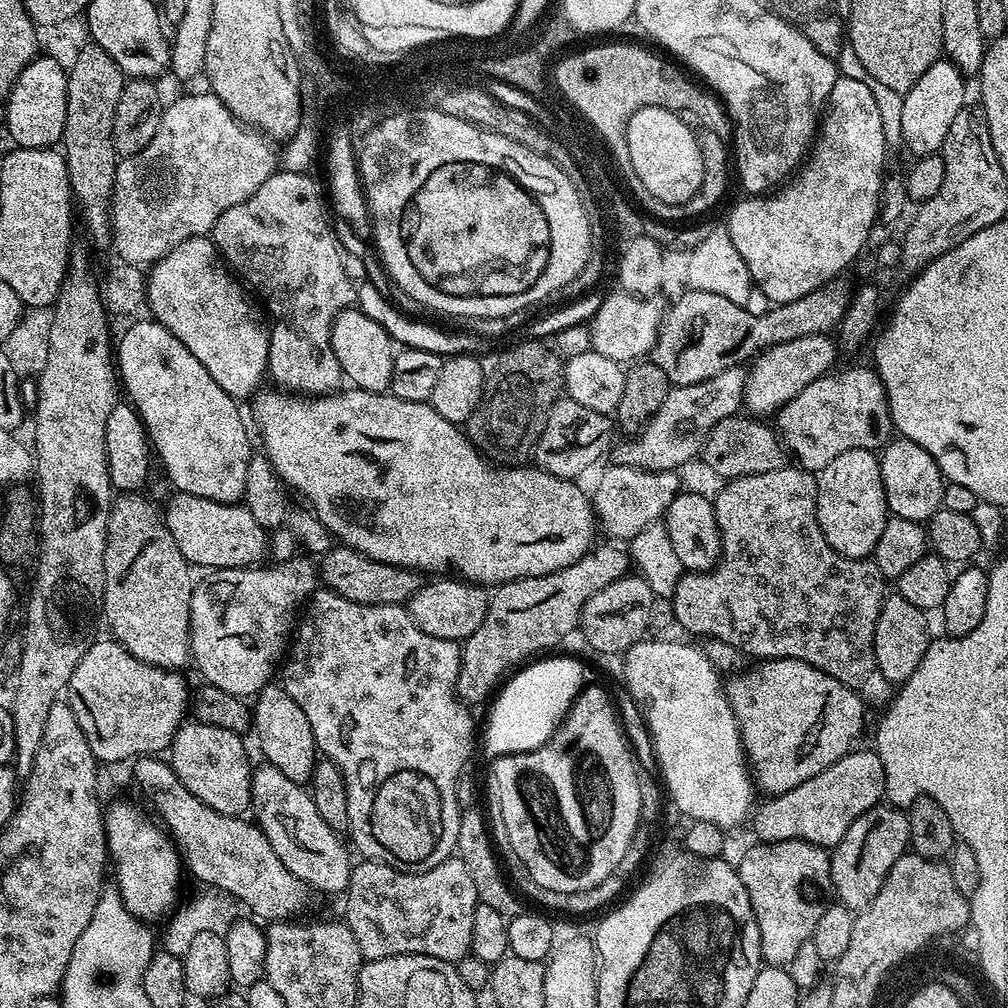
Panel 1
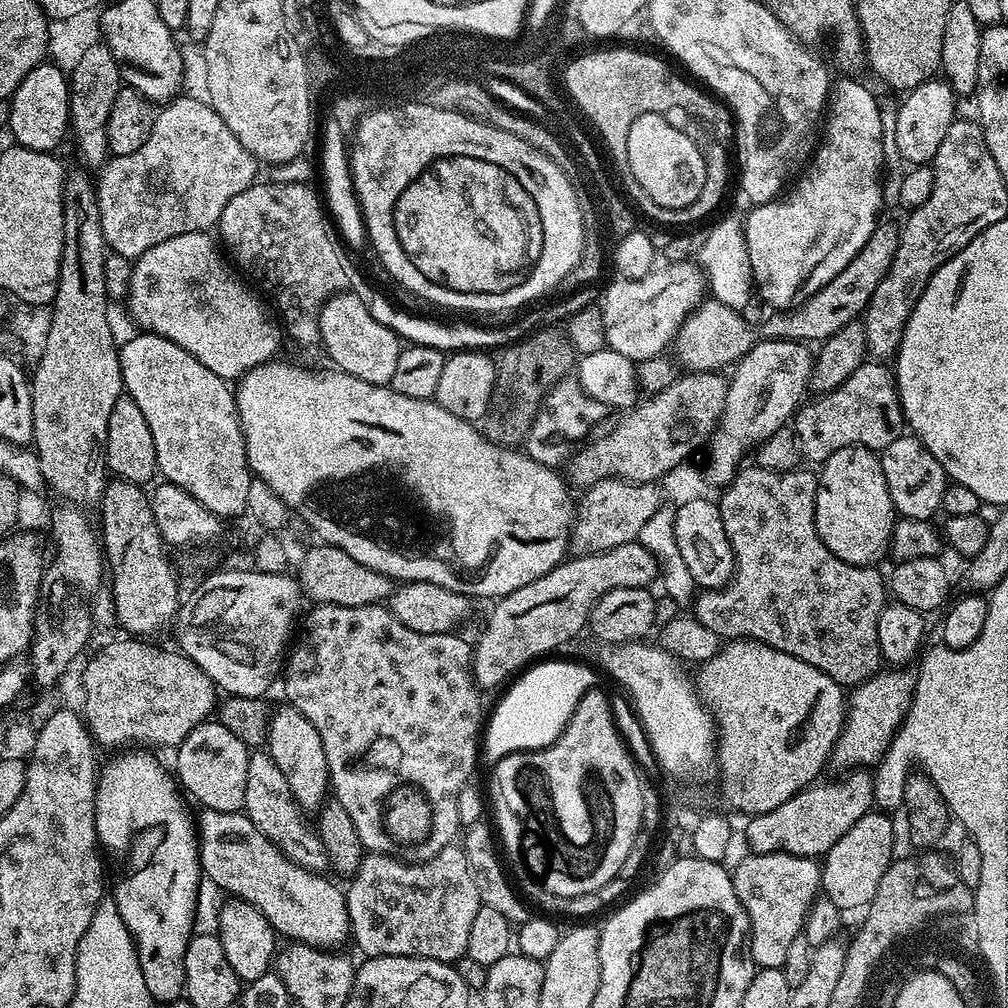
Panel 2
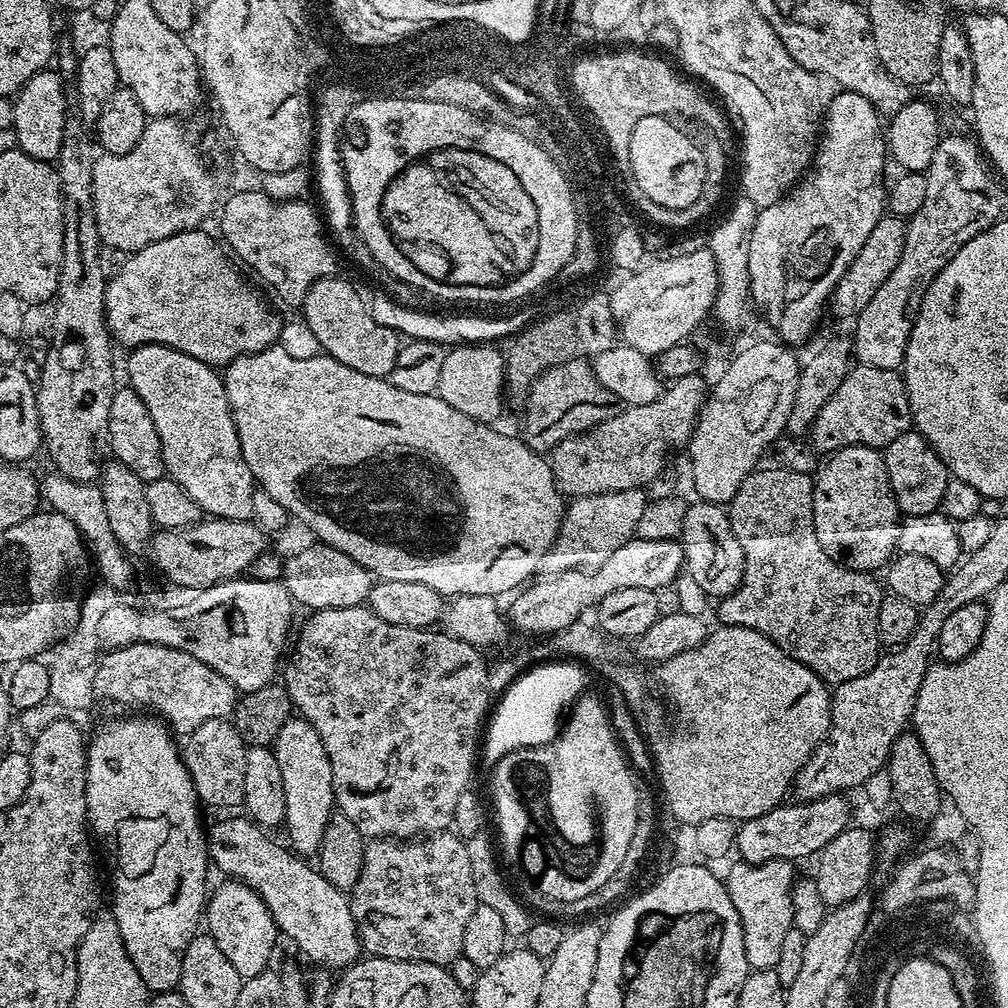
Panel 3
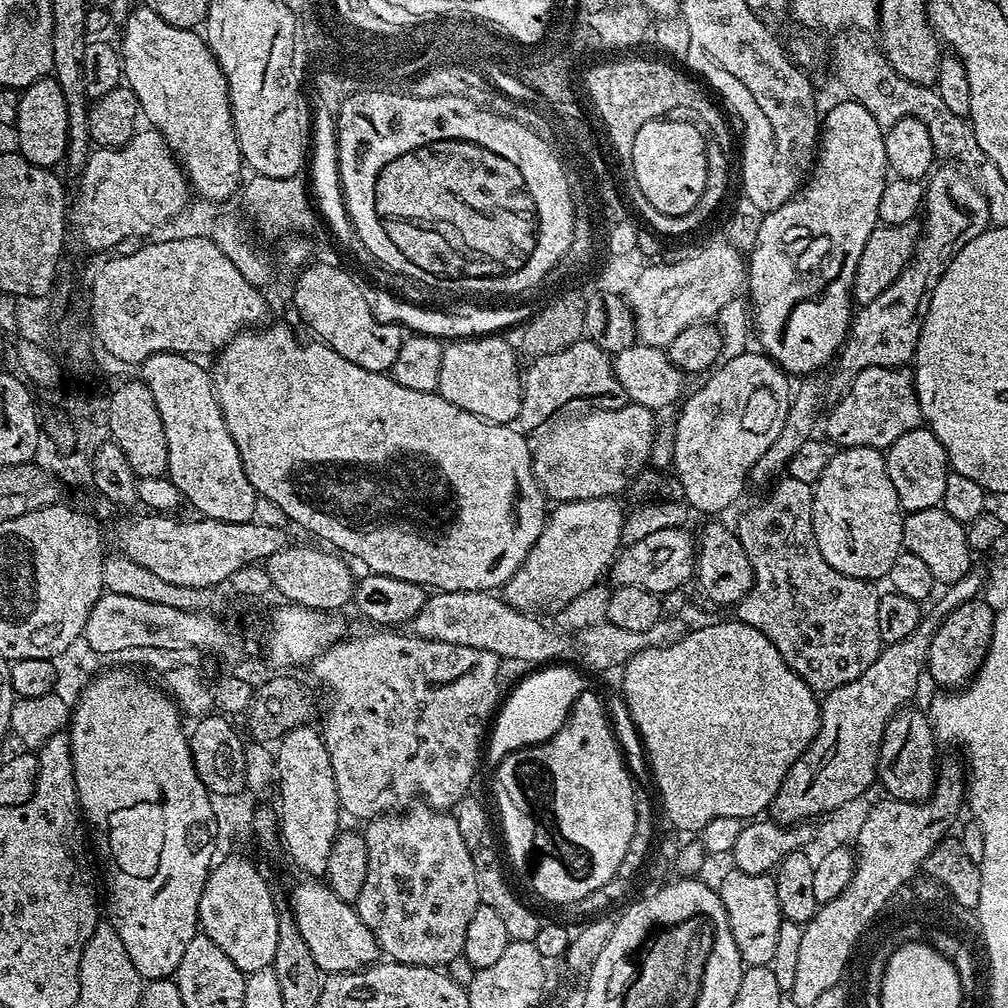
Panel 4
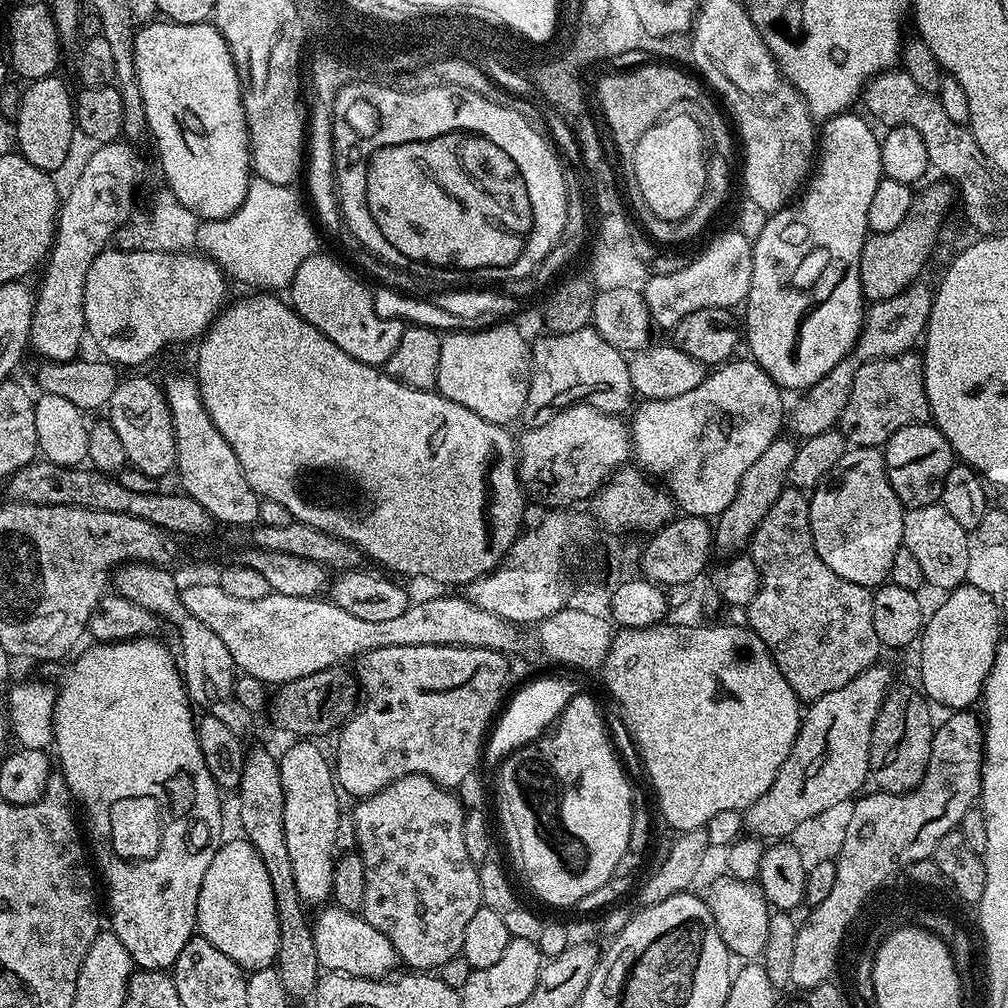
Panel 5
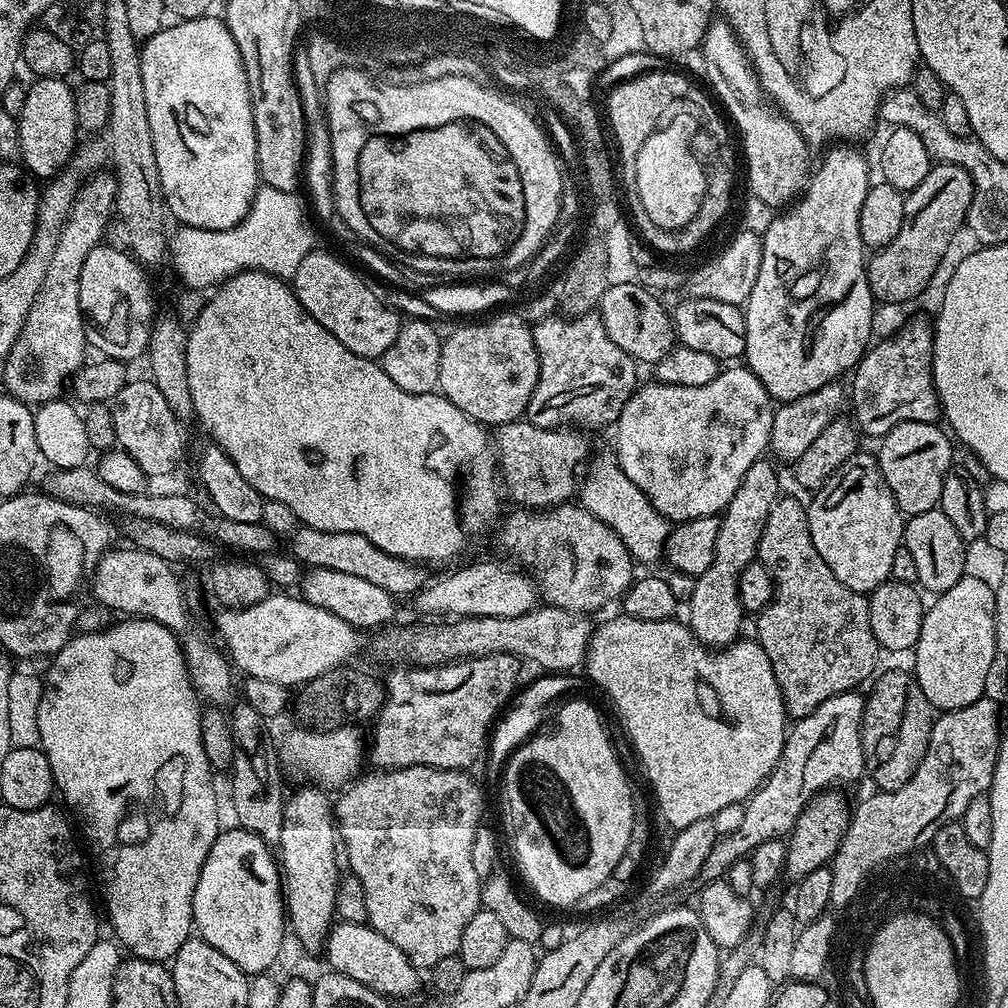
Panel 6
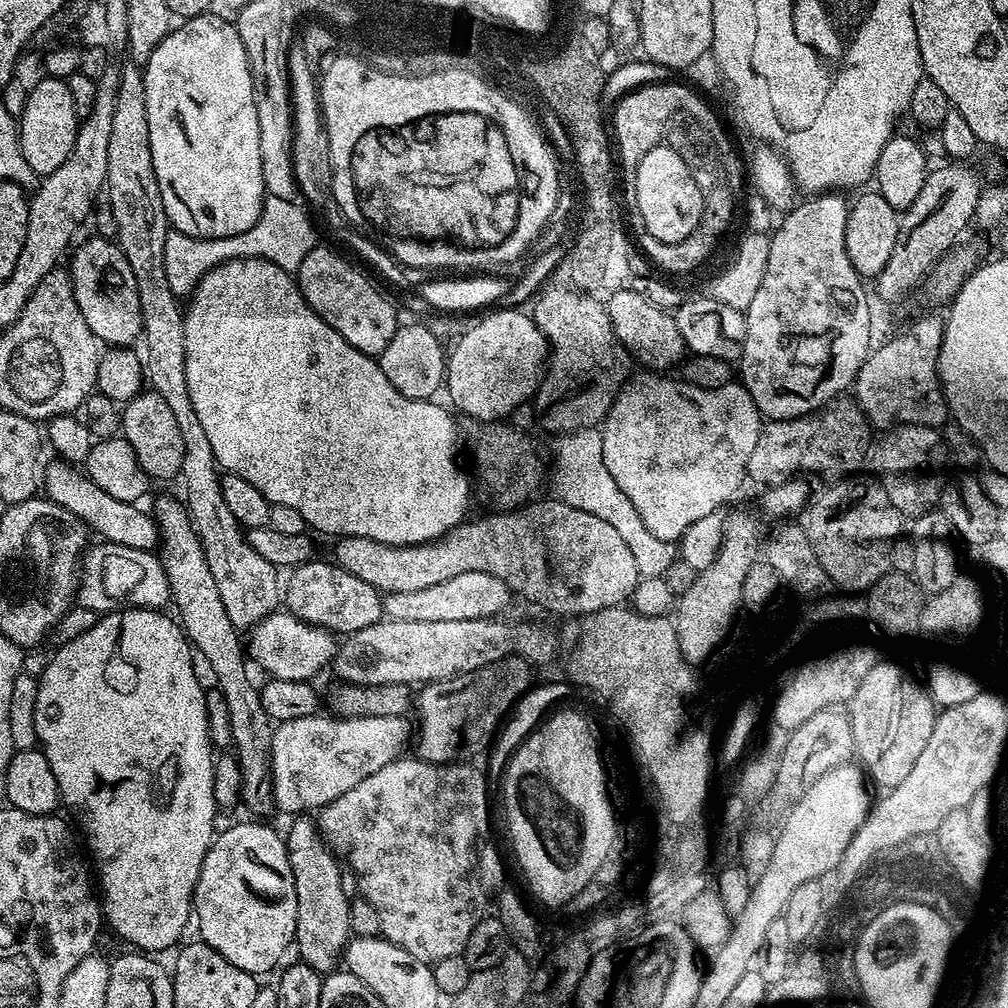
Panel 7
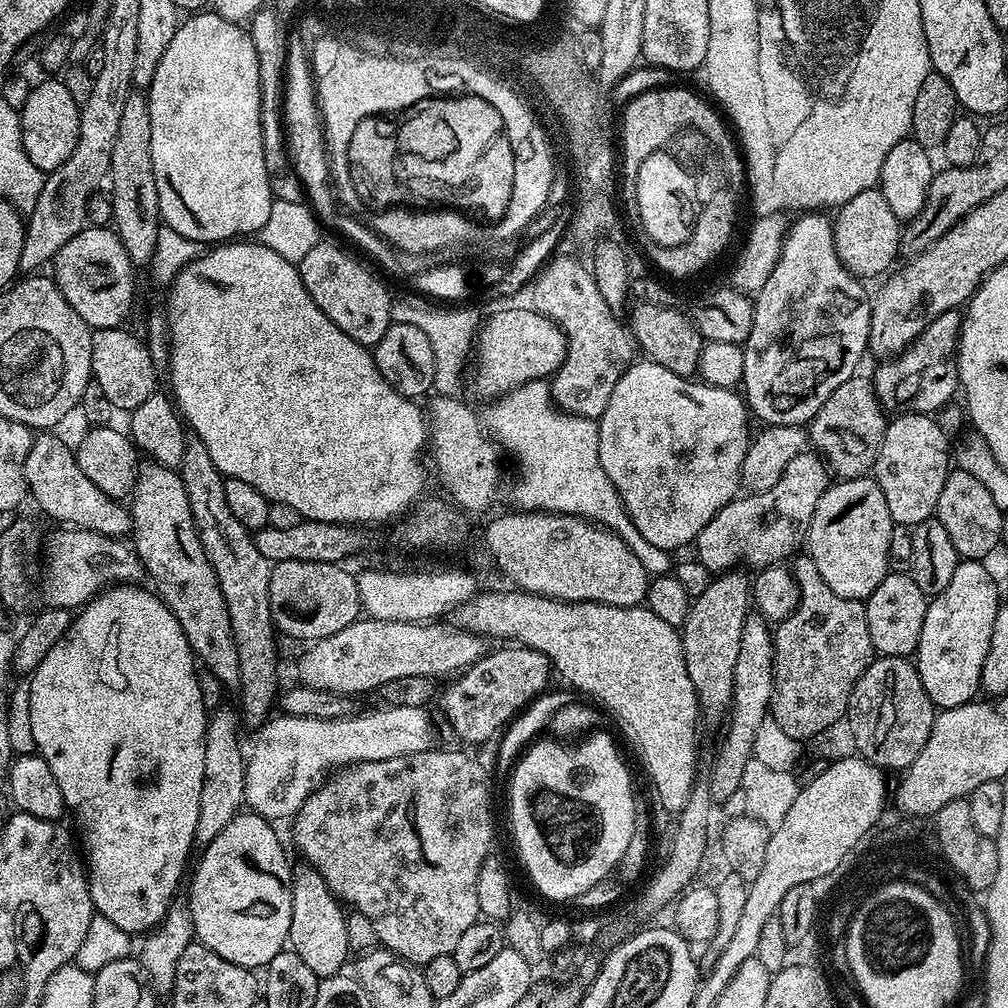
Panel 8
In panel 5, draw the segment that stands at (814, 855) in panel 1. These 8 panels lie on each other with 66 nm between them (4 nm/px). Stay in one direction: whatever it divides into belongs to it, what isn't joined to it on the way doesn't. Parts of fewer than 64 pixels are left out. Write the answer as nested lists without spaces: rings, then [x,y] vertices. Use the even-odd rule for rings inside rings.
[[[724,875],[707,888],[706,899],[710,914],[718,926],[718,934],[722,934],[722,942],[726,942],[729,953],[733,957],[741,956],[739,959],[744,962],[763,957],[772,912],[759,883]]]

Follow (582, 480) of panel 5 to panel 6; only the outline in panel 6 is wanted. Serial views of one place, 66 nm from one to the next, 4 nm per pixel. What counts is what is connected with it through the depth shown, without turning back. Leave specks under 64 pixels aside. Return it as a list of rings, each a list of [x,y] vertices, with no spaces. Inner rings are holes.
[[[524,418],[509,424],[495,425],[494,444],[498,449],[498,472],[503,483],[505,480],[512,491],[512,500],[516,503],[513,505],[524,510],[543,510],[569,503],[577,495],[578,473],[589,459],[588,440],[580,432],[583,431],[573,430],[568,426],[539,428]]]

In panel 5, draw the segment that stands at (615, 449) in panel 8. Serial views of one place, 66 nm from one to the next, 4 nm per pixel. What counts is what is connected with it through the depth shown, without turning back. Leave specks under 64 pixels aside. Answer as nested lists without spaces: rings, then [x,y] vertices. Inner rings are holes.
[[[733,358],[719,365],[715,370],[709,371],[702,383],[694,386],[694,390],[686,390],[686,394],[678,394],[665,400],[644,400],[637,403],[634,411],[631,413],[631,416],[633,415],[632,420],[630,419],[631,455],[634,457],[634,460],[637,460],[635,463],[645,473],[651,474],[653,477],[661,476],[664,479],[662,481],[663,487],[668,495],[672,497],[675,507],[681,513],[689,516],[715,518],[720,515],[722,510],[726,510],[726,506],[730,506],[730,502],[734,502],[734,494],[738,490],[738,482],[742,482],[742,474],[746,474],[746,470],[750,470],[750,465],[758,459],[758,454],[762,454],[762,450],[766,450],[766,446],[770,446],[770,442],[774,442],[781,435],[780,427],[782,430],[786,424],[785,393],[770,379],[766,374],[766,370],[762,370],[757,366],[755,360],[751,358],[740,359]]]

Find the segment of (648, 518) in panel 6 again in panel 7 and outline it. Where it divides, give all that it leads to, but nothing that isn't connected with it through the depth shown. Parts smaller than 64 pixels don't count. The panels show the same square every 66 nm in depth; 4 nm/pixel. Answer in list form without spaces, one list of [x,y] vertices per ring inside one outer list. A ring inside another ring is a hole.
[[[582,428],[579,432],[557,435],[555,440],[552,464],[550,460],[550,480],[556,483],[555,495],[578,510],[586,510],[586,514],[602,518],[602,522],[610,522],[610,526],[622,534],[626,546],[634,550],[634,562],[638,562],[641,577],[664,577],[667,568],[674,566],[678,559],[677,545],[673,541],[656,538],[647,528],[646,522],[642,522],[638,510],[634,510],[634,502],[630,502],[630,498],[626,498],[626,494],[618,488],[618,482],[614,482],[602,458],[600,432],[596,428]]]

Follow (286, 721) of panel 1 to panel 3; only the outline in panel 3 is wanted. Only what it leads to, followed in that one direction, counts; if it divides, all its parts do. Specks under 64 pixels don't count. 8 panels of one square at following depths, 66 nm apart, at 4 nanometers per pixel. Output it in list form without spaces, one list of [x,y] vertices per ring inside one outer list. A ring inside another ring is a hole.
[[[290,718],[284,723],[282,730],[278,730],[274,751],[278,758],[278,770],[282,770],[282,794],[286,802],[283,827],[288,828],[287,843],[299,857],[315,857],[319,853],[322,834],[336,802],[326,746],[322,746],[318,730],[314,730],[308,720]]]

